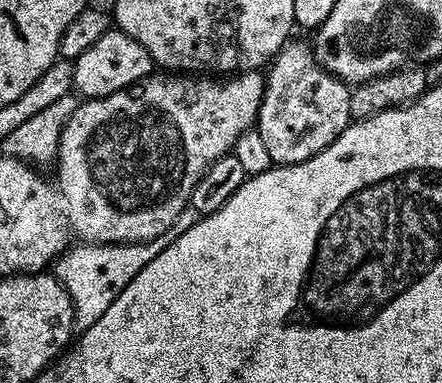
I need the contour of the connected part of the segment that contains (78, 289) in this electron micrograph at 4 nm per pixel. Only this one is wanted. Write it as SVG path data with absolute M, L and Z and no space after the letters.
M188 207L181 211L181 215L177 215L169 231L165 231L161 237L152 241L142 241L132 245L72 244L67 252L61 254L54 262L53 272L65 287L73 303L76 330L82 331L93 327L93 323L97 323L97 319L101 319L101 315L109 311L109 303L113 303L113 299L117 299L117 295L121 295L121 291L125 291L125 287L133 283L137 271L141 271L145 263L157 259L157 255L161 255L161 251L165 251L165 247L169 247L173 239L189 231L189 227L193 227L199 219L200 213Z

